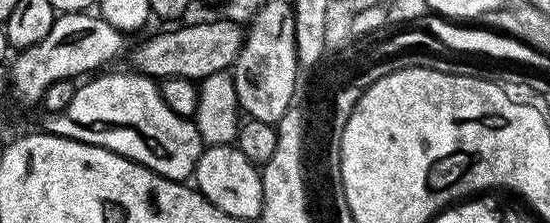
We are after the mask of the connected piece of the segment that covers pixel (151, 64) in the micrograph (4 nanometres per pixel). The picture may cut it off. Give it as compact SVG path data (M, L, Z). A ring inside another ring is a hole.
M205 21L202 25L169 27L166 33L149 37L133 53L132 68L146 77L200 79L226 72L236 61L243 40L243 29L233 21ZM181 28L182 29L177 29Z

